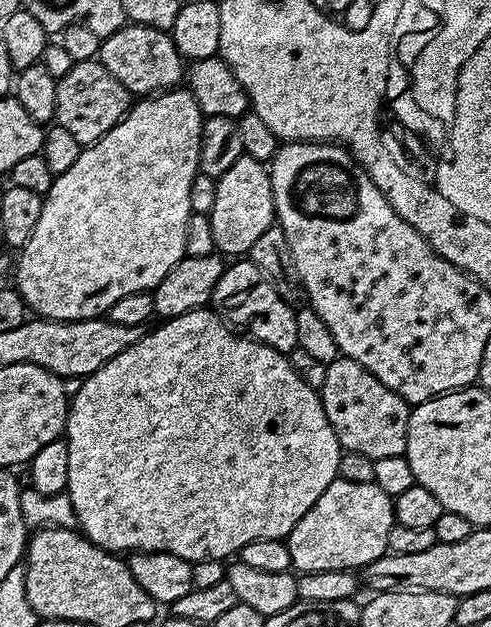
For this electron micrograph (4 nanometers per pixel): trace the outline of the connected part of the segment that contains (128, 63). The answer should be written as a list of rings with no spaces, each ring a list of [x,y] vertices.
[[[137,23],[125,25],[118,29],[118,33],[103,39],[98,62],[111,75],[118,77],[118,81],[122,81],[122,85],[126,85],[126,89],[136,97],[147,97],[179,88],[186,75],[185,60],[178,53],[171,34]]]

